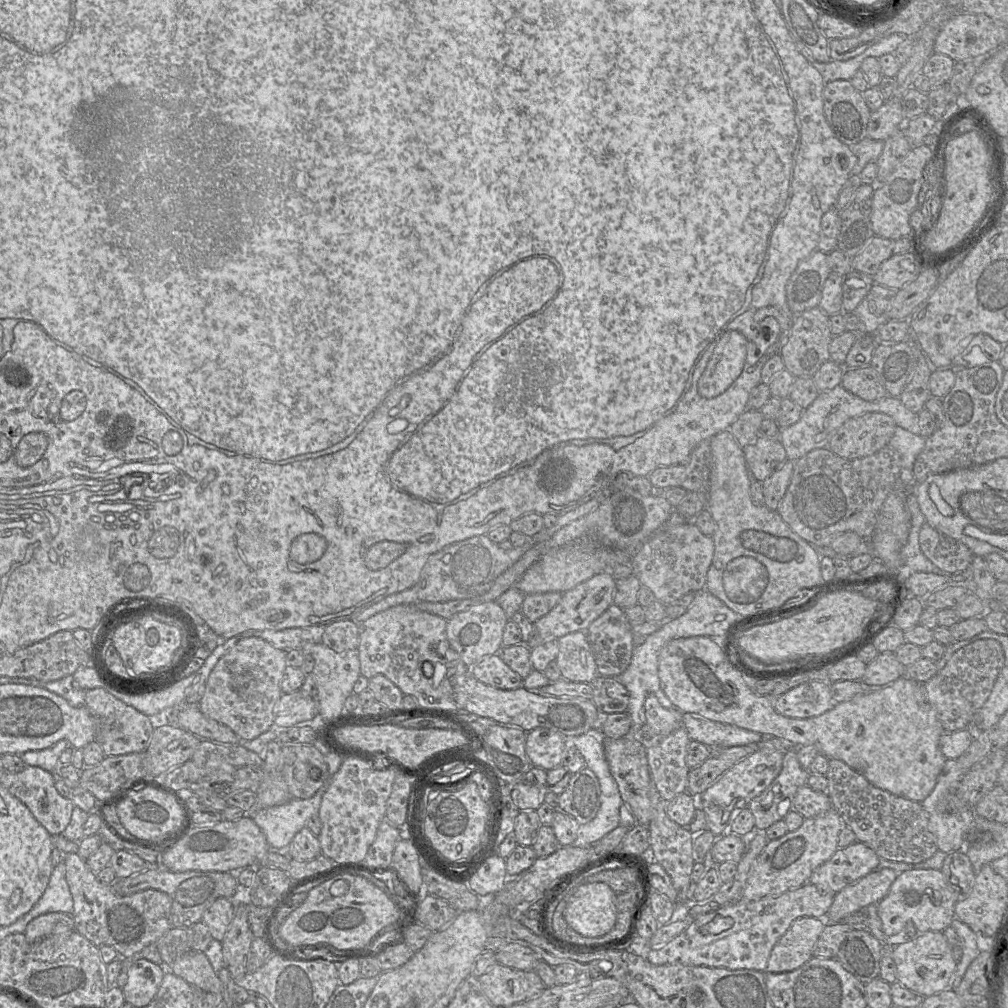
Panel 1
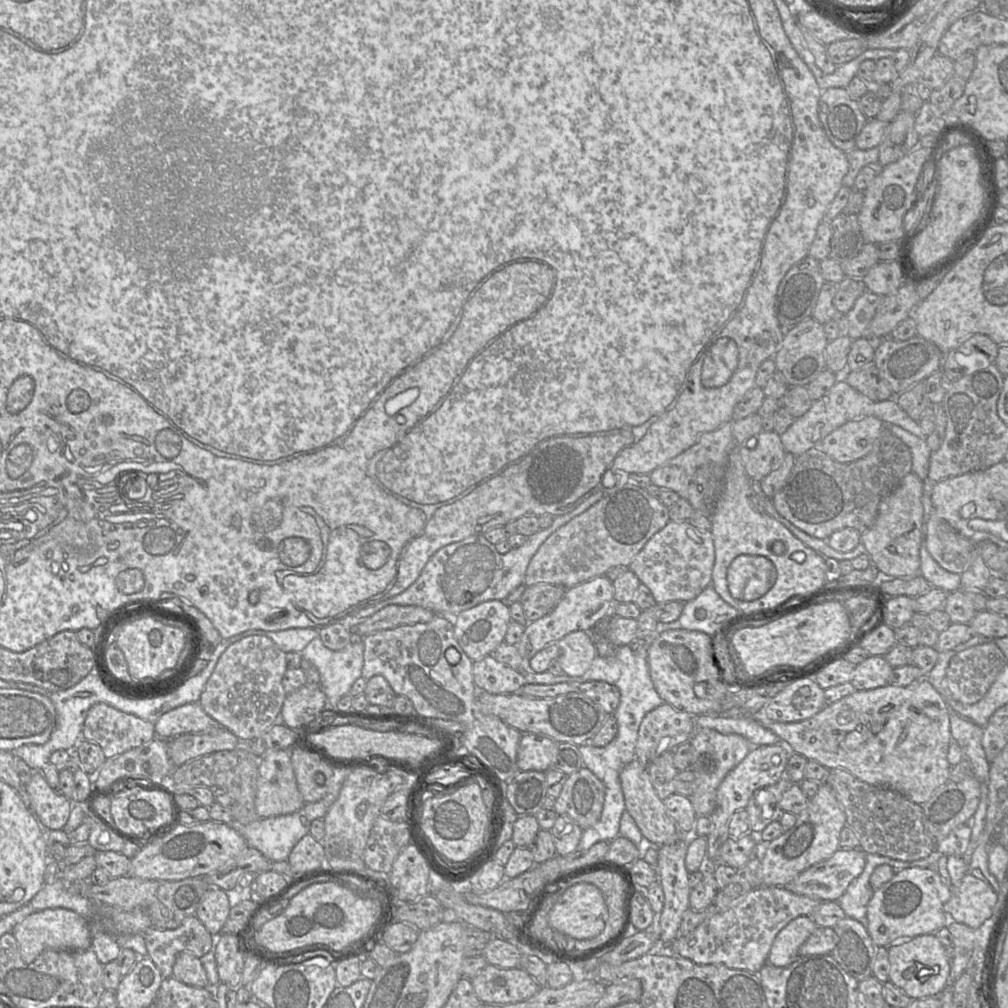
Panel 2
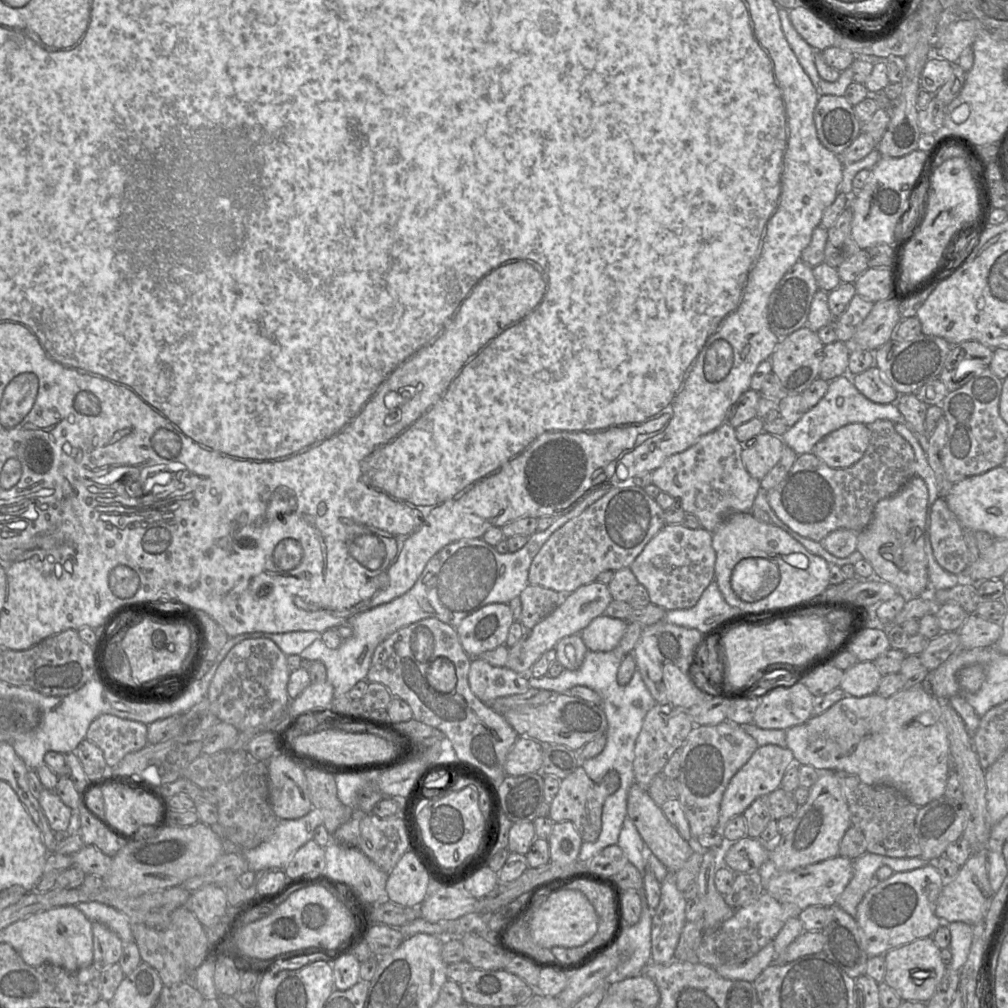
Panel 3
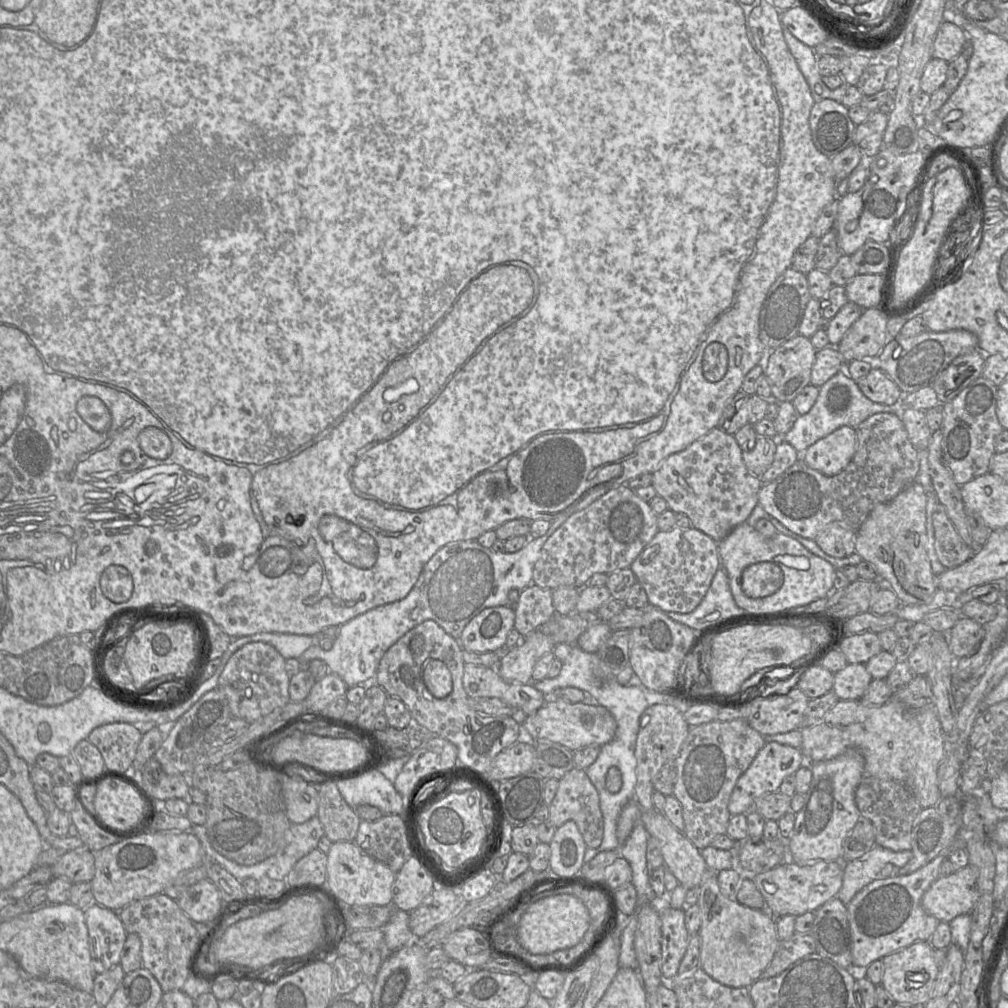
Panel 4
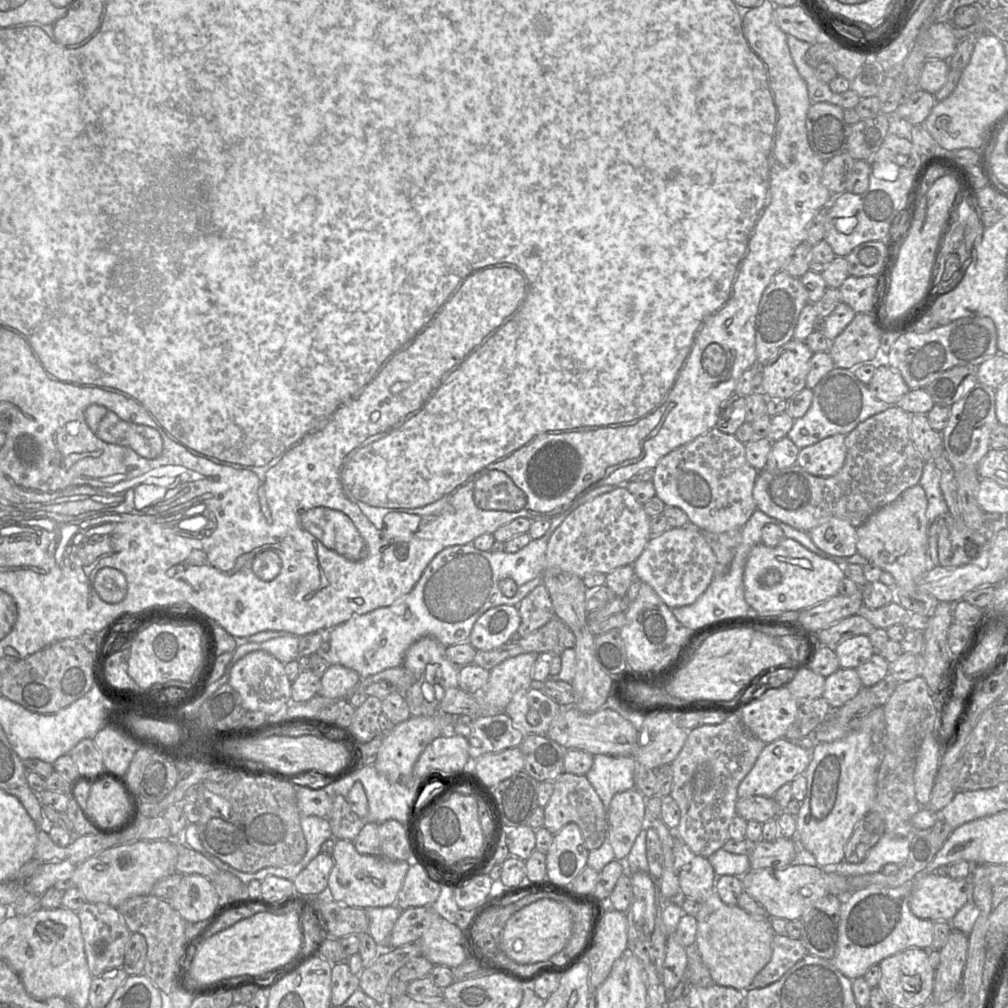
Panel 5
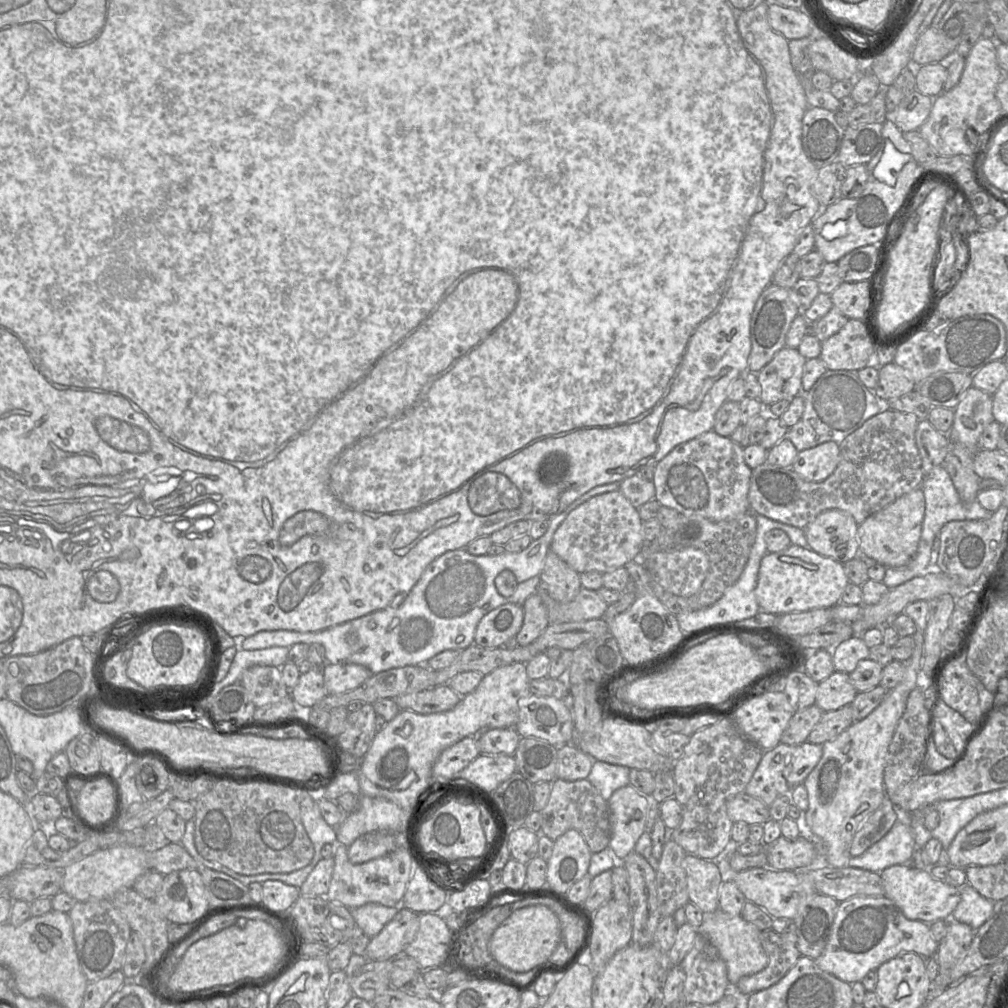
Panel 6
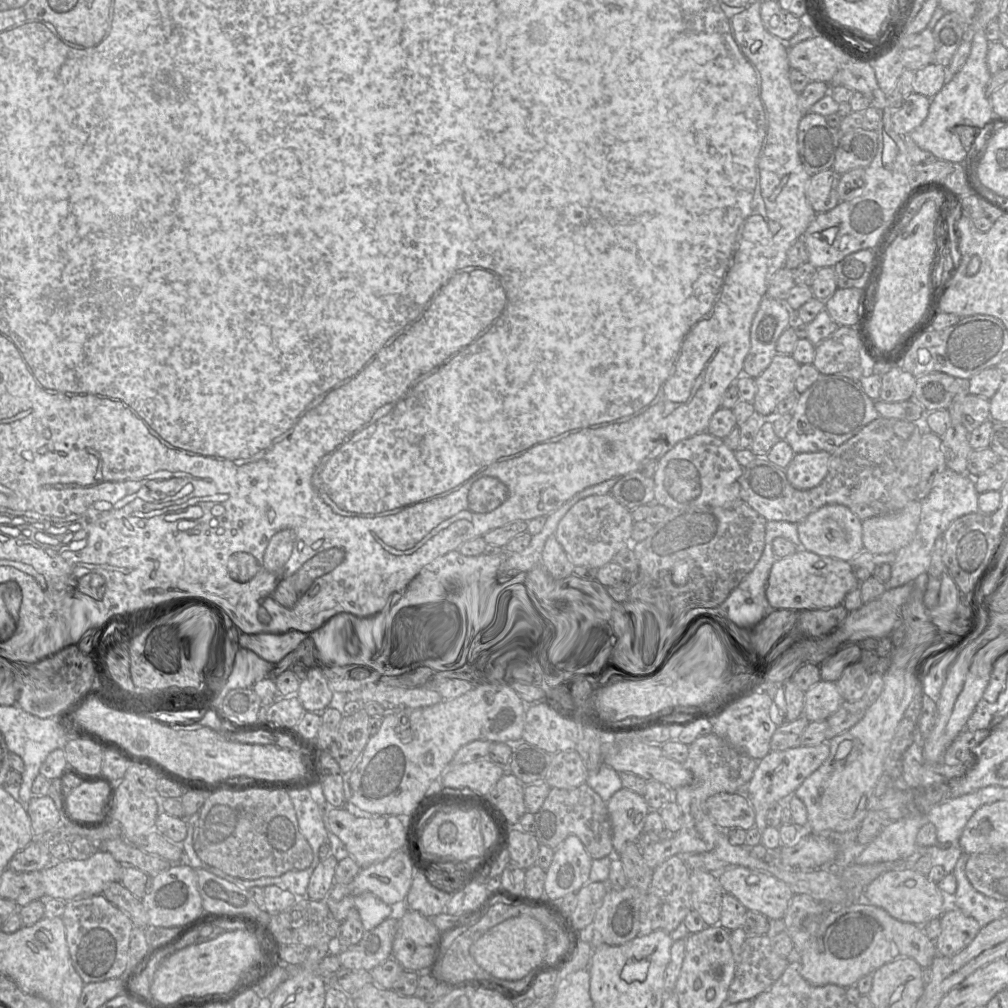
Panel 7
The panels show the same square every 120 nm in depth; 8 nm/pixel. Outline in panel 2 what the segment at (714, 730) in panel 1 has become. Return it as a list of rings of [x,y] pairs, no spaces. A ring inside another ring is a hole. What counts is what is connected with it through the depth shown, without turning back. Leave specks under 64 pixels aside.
[[[702,714],[694,717],[697,728],[709,728],[722,734],[739,734],[746,738],[751,746],[774,745],[781,742],[775,733],[752,716]]]

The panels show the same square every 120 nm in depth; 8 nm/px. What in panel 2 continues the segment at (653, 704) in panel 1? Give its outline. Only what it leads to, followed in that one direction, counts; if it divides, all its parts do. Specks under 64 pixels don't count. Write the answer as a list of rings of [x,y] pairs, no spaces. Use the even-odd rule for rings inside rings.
[[[668,703],[656,707],[643,718],[636,743],[636,759],[647,768],[648,764],[666,751],[674,751],[676,747],[690,740],[696,731],[695,717],[677,710]]]

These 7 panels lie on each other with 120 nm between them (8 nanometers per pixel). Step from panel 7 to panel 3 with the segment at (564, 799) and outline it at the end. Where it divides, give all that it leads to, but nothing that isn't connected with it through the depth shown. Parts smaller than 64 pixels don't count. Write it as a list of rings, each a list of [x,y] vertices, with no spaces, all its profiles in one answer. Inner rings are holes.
[[[582,766],[562,779],[558,793],[550,803],[549,817],[555,822],[571,821],[585,842],[595,842],[602,829],[603,805],[608,791],[603,783],[596,783],[587,775]]]

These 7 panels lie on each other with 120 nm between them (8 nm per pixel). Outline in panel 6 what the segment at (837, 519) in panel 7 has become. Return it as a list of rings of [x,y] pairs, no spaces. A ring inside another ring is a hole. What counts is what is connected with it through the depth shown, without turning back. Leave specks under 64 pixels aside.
[[[830,509],[820,513],[803,530],[810,549],[845,563],[859,554],[857,529],[858,524],[849,513]]]

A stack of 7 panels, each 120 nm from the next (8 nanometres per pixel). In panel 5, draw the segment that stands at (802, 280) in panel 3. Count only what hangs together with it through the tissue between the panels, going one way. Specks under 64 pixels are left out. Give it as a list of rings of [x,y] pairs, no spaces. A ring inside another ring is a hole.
[[[779,271],[765,288],[755,317],[756,363],[763,365],[778,349],[794,339],[795,328],[802,309],[809,303],[808,293],[800,278]]]

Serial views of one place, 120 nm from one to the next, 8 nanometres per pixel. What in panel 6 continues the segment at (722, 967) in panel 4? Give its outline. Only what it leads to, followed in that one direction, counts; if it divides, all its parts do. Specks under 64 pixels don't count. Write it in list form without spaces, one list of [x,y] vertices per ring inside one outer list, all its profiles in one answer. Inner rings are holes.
[[[720,909],[709,914],[704,913],[704,920],[697,932],[706,937],[718,949],[727,965],[728,980],[731,985],[736,985],[744,976],[758,973],[768,964],[768,956],[761,944],[762,931],[741,915],[731,915]]]

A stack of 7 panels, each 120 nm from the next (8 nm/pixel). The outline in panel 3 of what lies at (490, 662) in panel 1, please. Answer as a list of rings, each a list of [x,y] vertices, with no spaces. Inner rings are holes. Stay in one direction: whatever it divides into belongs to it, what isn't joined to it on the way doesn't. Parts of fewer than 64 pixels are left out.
[[[472,658],[468,674],[472,692],[483,702],[522,694],[529,690],[527,674],[519,674],[508,667],[496,667],[480,658]]]

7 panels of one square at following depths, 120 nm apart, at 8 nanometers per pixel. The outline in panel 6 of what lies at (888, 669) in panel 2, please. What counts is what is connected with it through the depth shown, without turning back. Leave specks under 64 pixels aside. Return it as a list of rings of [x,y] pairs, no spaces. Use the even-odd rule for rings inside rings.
[[[834,671],[818,684],[815,704],[823,712],[833,711],[851,705],[857,694],[849,674]]]

